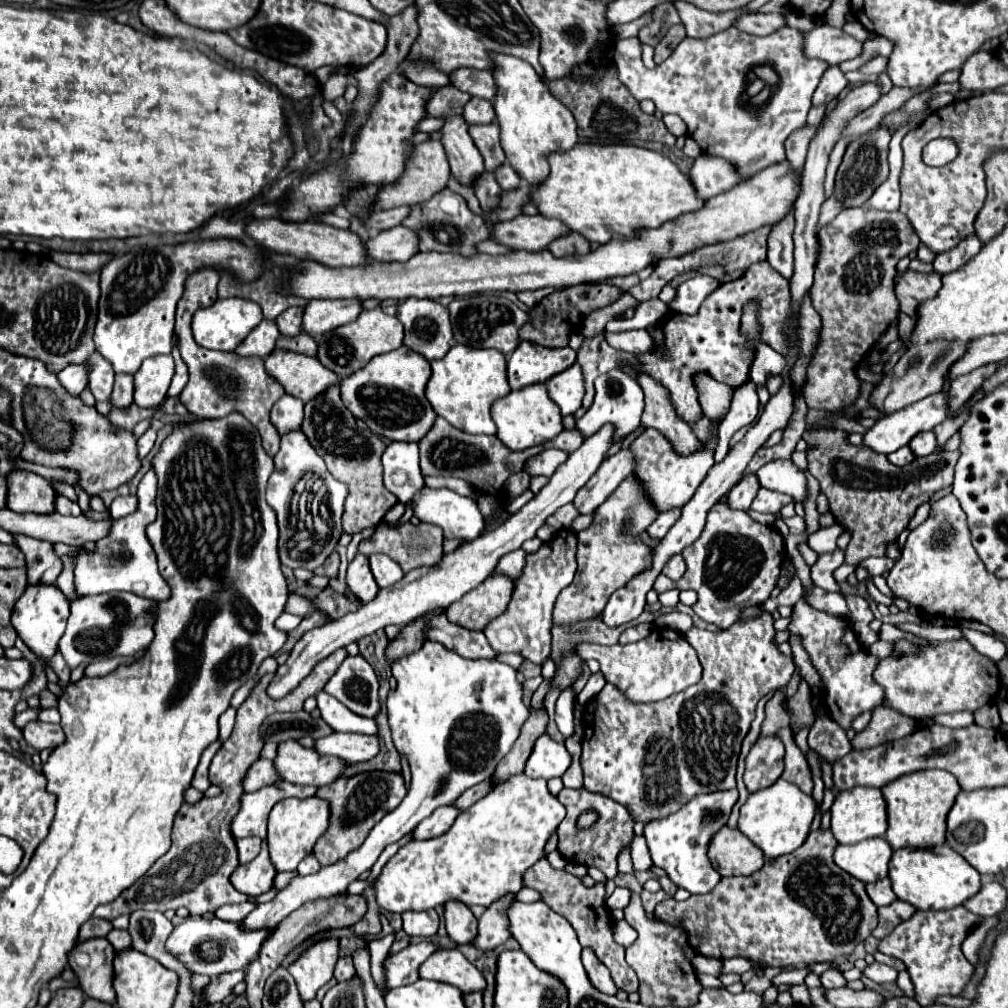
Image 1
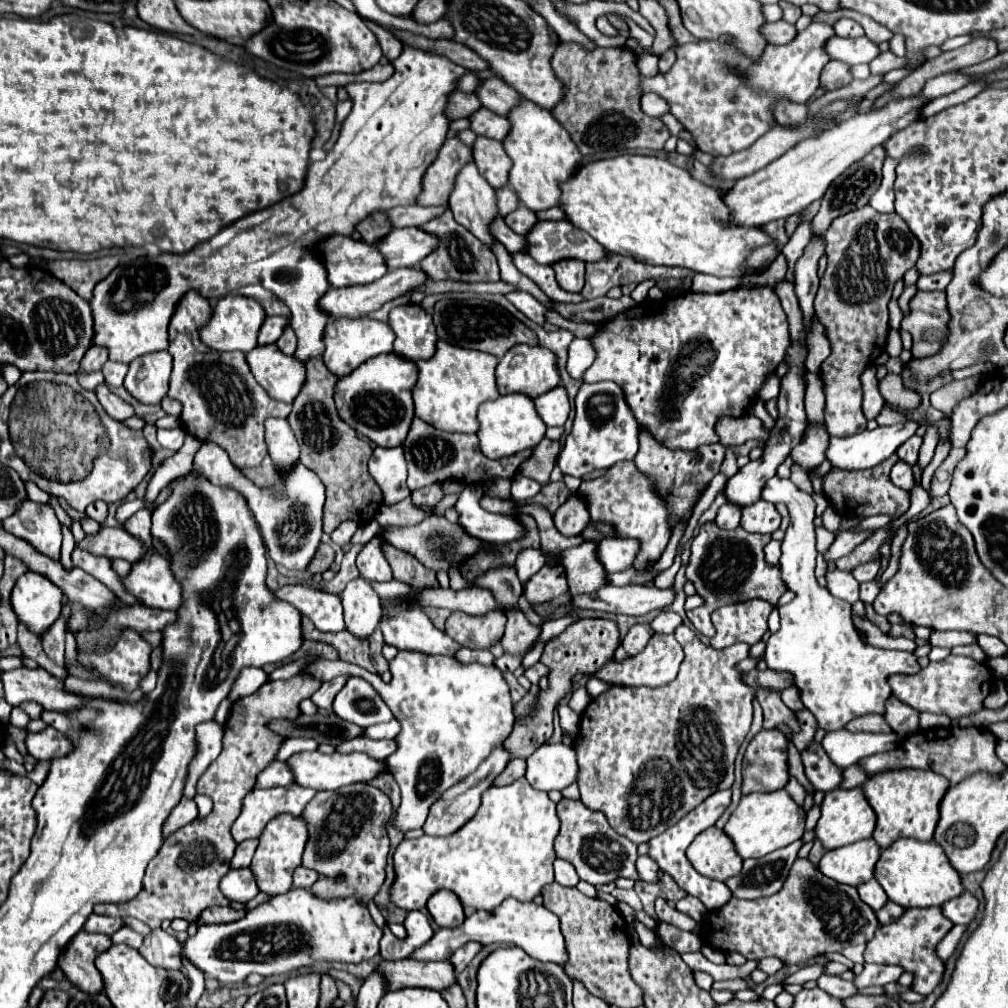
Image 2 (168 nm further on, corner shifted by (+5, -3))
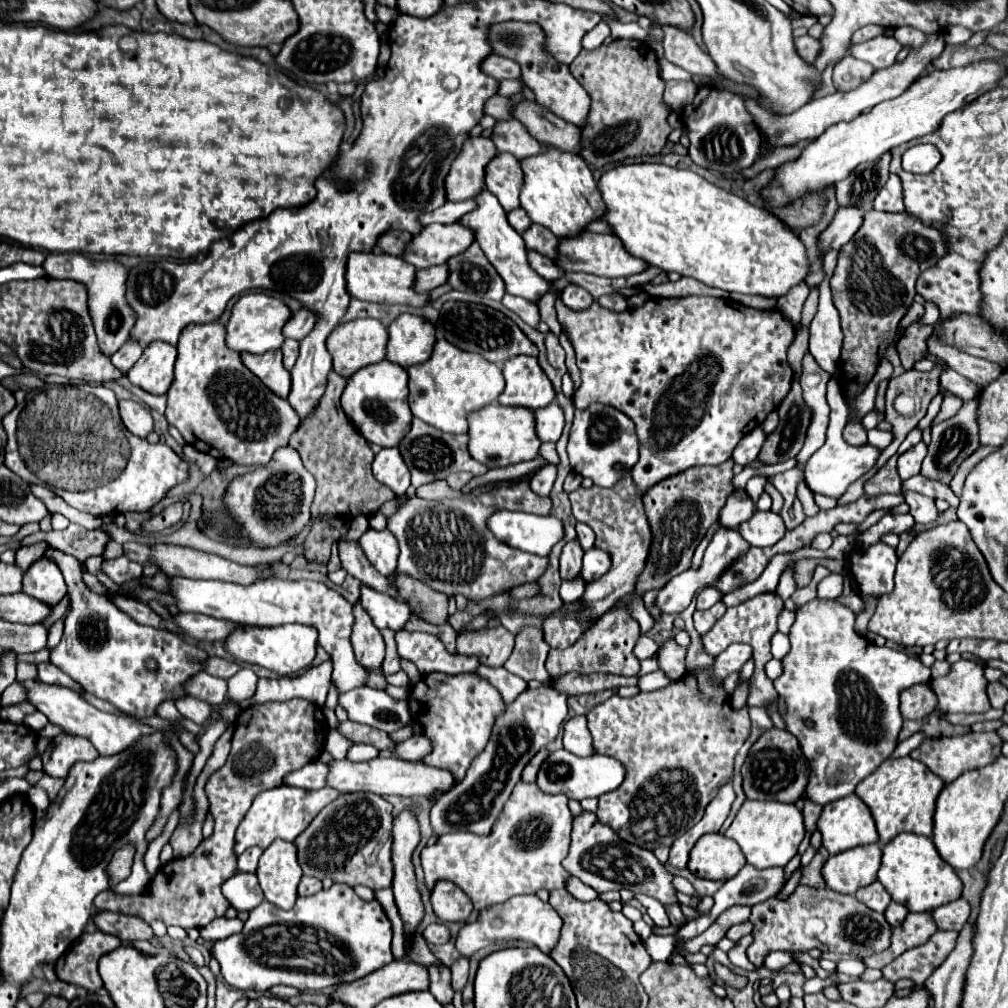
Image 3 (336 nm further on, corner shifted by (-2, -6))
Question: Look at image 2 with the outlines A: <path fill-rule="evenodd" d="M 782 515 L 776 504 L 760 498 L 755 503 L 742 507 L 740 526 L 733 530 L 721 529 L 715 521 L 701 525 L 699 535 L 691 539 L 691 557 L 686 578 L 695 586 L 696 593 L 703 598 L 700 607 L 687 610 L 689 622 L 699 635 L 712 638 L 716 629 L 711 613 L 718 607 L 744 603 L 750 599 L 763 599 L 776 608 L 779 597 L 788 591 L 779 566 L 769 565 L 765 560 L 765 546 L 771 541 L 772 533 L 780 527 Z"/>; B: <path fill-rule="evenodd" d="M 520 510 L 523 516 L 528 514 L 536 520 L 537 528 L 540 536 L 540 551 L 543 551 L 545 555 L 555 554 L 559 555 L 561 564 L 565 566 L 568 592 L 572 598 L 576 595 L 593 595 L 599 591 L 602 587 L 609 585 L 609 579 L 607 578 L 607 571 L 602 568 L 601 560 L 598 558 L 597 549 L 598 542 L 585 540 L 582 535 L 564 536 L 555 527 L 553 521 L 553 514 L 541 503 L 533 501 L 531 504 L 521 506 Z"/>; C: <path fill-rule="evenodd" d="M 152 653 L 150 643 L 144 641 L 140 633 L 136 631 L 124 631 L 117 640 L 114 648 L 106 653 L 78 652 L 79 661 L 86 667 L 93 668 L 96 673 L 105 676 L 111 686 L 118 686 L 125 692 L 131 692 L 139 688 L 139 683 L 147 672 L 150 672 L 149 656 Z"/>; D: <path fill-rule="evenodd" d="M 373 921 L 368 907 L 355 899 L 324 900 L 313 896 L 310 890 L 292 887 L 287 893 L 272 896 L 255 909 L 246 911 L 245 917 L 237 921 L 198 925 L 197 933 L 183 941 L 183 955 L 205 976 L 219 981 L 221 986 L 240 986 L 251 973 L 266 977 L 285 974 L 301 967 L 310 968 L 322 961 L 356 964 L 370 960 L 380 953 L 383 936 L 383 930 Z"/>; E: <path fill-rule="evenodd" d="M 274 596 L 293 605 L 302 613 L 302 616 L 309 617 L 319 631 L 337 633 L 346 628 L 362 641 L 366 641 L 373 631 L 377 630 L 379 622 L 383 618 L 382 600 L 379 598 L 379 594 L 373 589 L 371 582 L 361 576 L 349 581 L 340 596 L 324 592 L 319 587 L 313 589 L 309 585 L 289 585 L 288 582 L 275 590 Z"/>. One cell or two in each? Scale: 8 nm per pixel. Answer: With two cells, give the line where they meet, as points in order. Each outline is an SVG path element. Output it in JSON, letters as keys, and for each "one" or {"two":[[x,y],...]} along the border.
{"A":{"two":[[740,526],[753,533],[771,534]]},"B":{"two":[[585,540],[575,546],[562,550],[558,554]]},"C":"one","D":"one","E":{"two":[[340,596],[343,612],[345,627]]}}

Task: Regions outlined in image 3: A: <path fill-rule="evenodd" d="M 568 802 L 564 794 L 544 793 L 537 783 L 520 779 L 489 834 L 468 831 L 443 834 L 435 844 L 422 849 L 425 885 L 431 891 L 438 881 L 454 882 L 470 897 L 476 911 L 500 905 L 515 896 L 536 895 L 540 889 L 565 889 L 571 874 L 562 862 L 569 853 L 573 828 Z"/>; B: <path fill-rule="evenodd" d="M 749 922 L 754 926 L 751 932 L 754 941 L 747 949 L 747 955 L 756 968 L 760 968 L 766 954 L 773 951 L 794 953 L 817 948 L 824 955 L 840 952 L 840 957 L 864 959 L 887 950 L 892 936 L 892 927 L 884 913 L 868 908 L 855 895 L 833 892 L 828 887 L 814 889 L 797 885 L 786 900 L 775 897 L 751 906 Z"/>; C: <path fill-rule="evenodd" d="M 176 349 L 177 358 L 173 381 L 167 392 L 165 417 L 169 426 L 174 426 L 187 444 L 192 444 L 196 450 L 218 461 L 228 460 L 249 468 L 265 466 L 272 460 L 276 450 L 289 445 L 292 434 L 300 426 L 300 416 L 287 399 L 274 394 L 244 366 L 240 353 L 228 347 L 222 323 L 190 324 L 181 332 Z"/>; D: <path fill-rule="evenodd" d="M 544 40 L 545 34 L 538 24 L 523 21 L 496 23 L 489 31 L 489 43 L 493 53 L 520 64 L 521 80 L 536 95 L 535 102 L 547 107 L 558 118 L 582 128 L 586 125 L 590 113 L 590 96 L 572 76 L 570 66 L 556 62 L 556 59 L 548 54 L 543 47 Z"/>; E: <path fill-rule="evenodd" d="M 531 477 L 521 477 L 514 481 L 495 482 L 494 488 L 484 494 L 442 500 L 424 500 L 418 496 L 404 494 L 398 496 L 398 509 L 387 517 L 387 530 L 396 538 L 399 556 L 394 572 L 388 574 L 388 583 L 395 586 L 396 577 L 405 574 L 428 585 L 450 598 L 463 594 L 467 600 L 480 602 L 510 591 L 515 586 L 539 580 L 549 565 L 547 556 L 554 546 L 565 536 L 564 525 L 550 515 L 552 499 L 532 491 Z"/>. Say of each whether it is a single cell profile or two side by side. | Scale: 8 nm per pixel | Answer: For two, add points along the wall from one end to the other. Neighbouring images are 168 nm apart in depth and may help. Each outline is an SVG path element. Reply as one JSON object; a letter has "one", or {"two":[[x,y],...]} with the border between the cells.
{"A":"one","B":"one","C":"one","D":"one","E":{"two":[[549,515],[499,509],[486,520],[487,527],[502,542],[546,557]]}}

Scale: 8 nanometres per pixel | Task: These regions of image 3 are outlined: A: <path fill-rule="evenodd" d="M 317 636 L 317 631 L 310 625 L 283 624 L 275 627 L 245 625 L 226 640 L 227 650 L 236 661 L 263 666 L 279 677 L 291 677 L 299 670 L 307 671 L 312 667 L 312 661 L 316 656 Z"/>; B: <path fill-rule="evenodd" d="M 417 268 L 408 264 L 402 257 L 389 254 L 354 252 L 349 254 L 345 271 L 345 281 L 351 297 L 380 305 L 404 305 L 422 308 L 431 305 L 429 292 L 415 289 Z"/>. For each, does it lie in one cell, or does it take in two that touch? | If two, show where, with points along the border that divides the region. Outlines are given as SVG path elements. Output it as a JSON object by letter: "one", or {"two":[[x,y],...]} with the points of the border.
{"A":"one","B":"one"}

